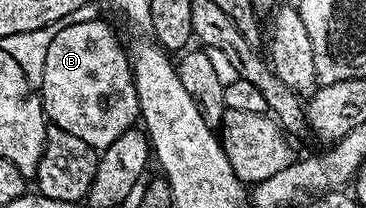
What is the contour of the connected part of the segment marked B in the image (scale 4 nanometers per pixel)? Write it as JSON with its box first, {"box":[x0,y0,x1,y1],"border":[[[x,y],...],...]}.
{"box":[38,17,140,149],"border":[[[97,17],[81,23],[61,26],[56,32],[50,49],[46,49],[46,69],[42,73],[42,85],[38,89],[39,98],[44,104],[45,116],[55,126],[65,129],[74,137],[86,141],[86,145],[103,149],[110,146],[122,133],[133,130],[140,114],[140,102],[132,76],[132,62],[128,59],[125,44],[120,44],[118,36],[108,23]]]}

